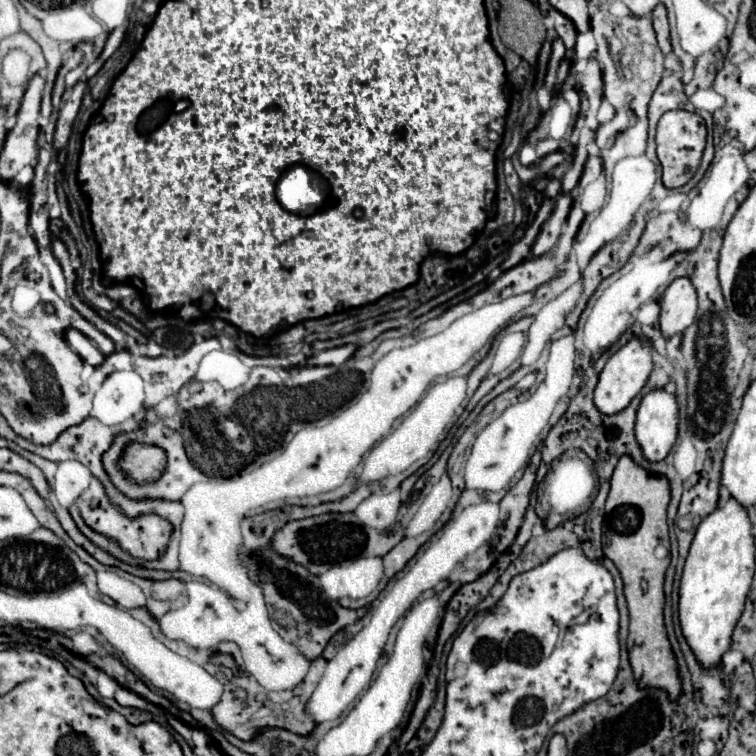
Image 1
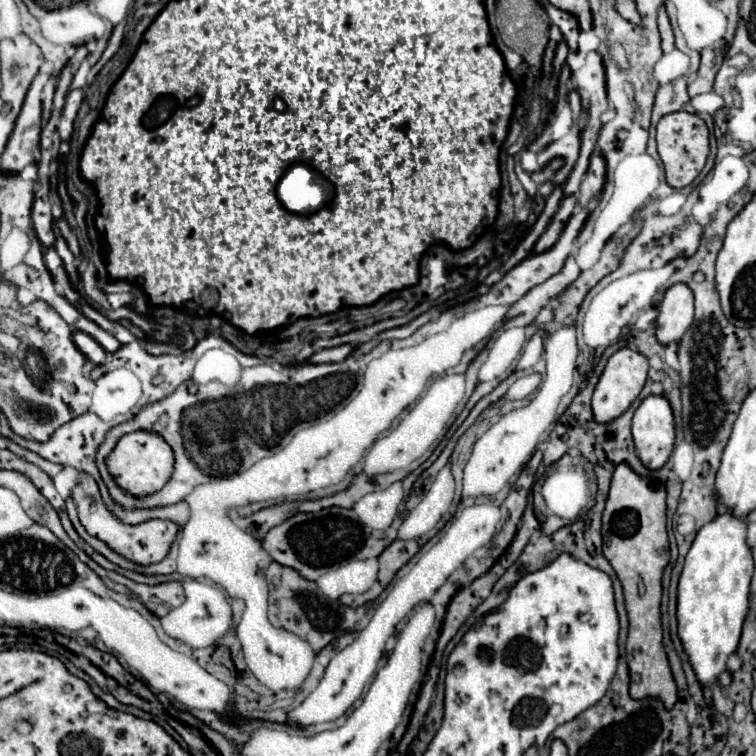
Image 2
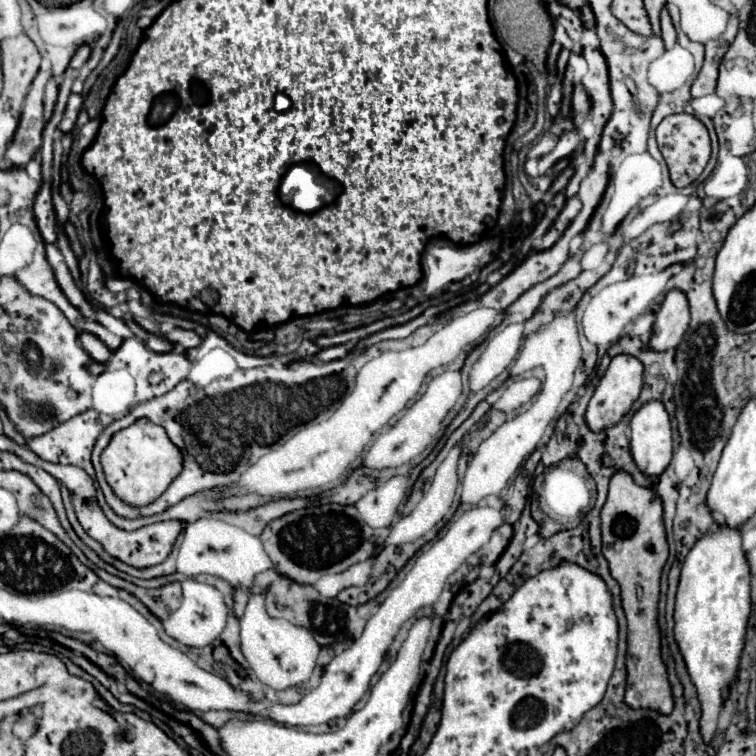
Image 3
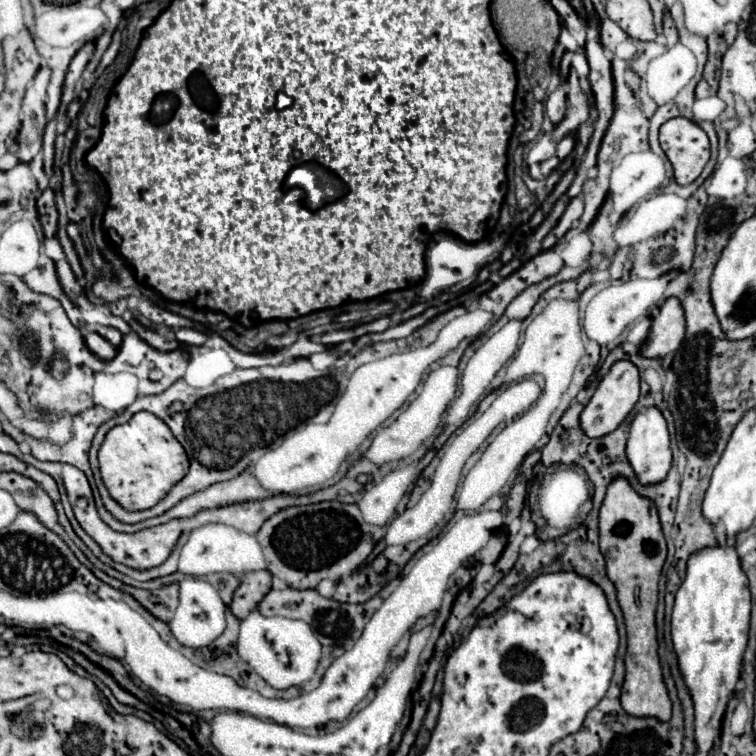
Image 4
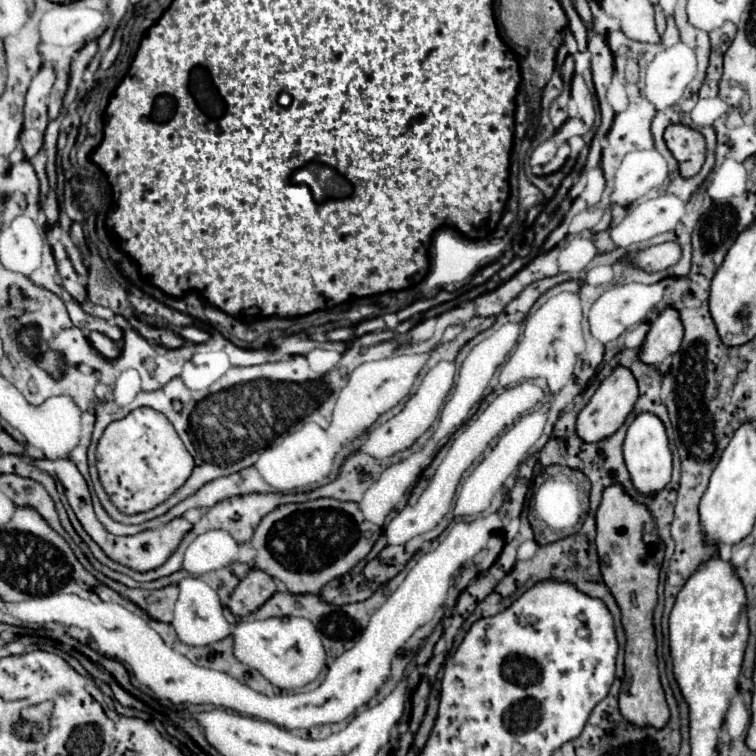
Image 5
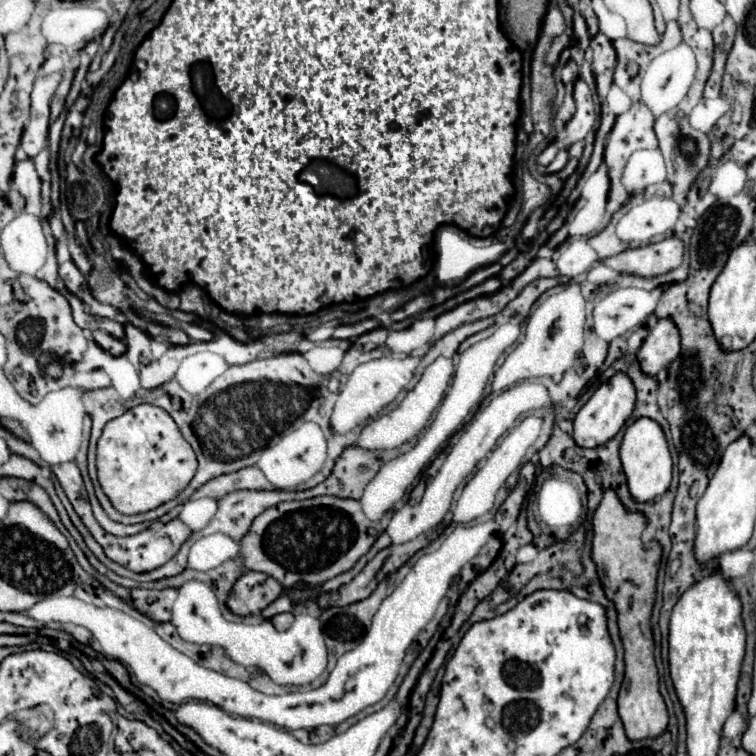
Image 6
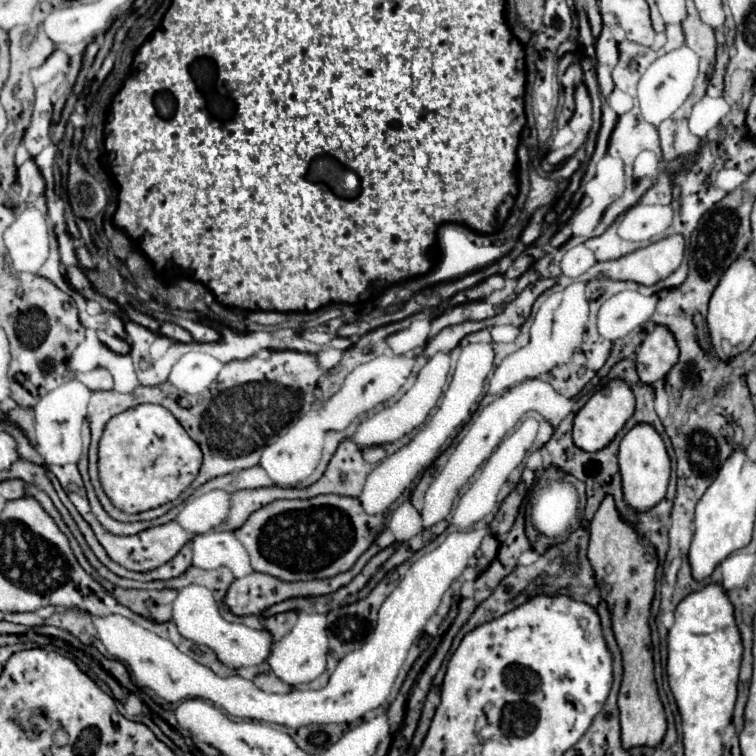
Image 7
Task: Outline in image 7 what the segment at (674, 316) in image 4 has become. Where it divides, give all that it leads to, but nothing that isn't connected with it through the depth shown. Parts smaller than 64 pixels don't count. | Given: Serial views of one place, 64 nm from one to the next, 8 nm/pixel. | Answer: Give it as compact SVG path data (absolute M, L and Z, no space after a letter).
M654 328L636 352L636 372L640 382L652 386L662 380L678 360L676 340L668 328Z

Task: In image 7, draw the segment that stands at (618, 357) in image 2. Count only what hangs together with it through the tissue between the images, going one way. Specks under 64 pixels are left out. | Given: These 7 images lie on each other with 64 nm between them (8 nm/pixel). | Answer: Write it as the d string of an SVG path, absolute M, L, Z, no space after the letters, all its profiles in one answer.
M612 380L606 388L598 390L586 402L586 406L576 414L574 430L572 430L574 444L584 452L598 452L598 450L606 448L614 440L614 436L624 428L624 424L628 422L632 412L634 412L632 390L628 388L628 384L620 384L620 380Z

